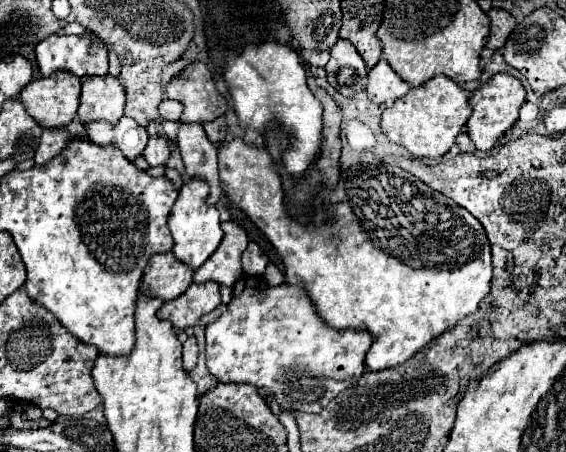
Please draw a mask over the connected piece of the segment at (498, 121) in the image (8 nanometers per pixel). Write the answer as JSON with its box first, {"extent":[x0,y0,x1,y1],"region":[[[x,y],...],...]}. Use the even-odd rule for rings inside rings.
{"extent":[467,74,525,152],"region":[[[495,74],[487,84],[483,84],[481,88],[477,88],[471,94],[471,106],[473,106],[473,114],[467,122],[467,134],[473,140],[473,144],[483,150],[489,152],[495,142],[513,126],[513,122],[519,116],[519,108],[525,104],[525,88],[523,84],[511,76],[511,74]]]}

